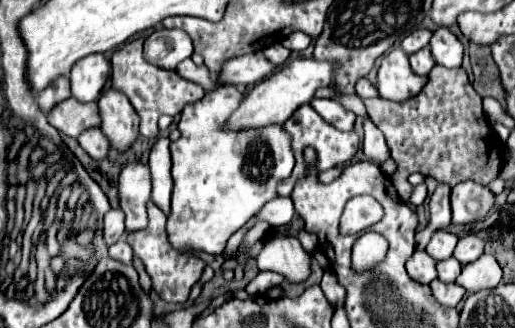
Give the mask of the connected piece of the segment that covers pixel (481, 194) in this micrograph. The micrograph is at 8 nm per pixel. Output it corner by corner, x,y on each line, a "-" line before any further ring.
463,181
451,191
451,207
453,207
453,223
475,223
481,221
495,205
495,195
489,187

